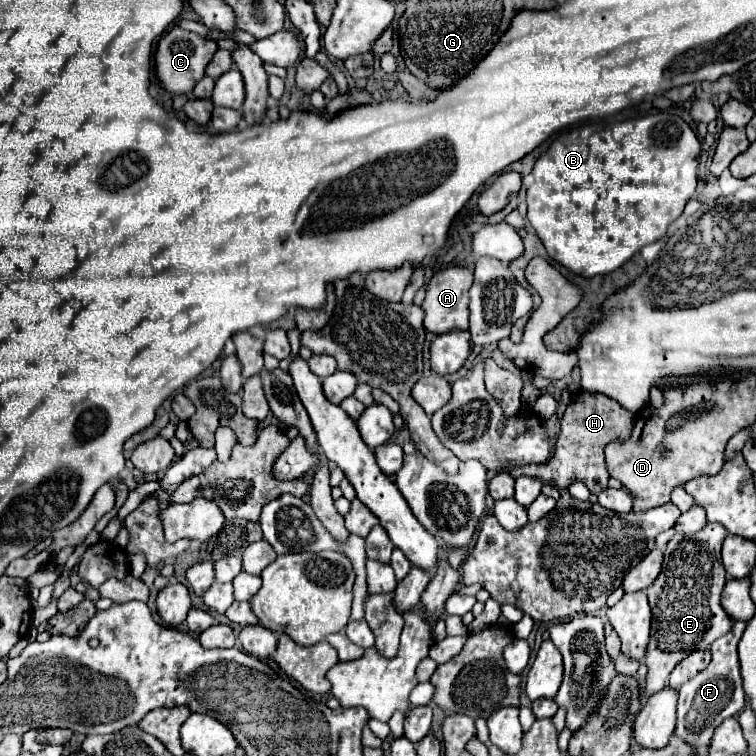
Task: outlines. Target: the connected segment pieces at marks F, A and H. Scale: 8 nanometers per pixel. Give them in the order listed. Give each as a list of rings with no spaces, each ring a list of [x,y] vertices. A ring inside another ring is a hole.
[[[734,622],[732,630],[712,642],[712,662],[698,672],[692,680],[678,688],[678,722],[676,722],[676,736],[686,740],[688,744],[700,748],[710,744],[710,736],[724,718],[736,716],[744,708],[744,688],[742,688],[742,674],[738,662],[738,640],[746,628],[746,622]]]
[[[454,266],[454,268],[448,268],[448,270],[434,274],[432,280],[428,282],[426,298],[422,304],[422,310],[426,314],[424,326],[434,334],[444,334],[444,332],[450,332],[454,328],[468,330],[468,314],[470,314],[468,290],[470,290],[470,286],[472,286],[472,272],[466,268]]]
[[[576,392],[562,416],[560,434],[556,440],[554,456],[544,464],[526,464],[526,466],[508,466],[506,470],[518,478],[522,474],[534,476],[556,488],[568,488],[572,482],[584,482],[592,494],[598,494],[608,488],[608,470],[604,464],[604,446],[610,440],[626,438],[632,428],[632,416],[628,410],[618,406],[616,400],[604,394]]]

